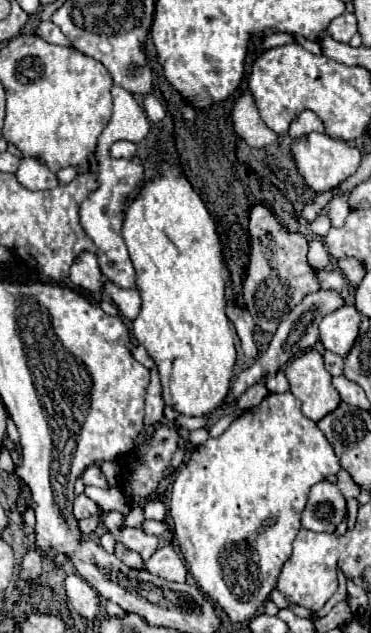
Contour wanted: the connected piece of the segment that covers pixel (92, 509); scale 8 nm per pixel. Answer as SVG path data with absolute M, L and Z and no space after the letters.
M81 494L81 496L77 496L77 498L75 498L73 514L77 516L77 520L81 520L81 518L99 516L99 514L101 514L101 510L99 510L99 506L97 506L93 500L89 500L85 494Z

